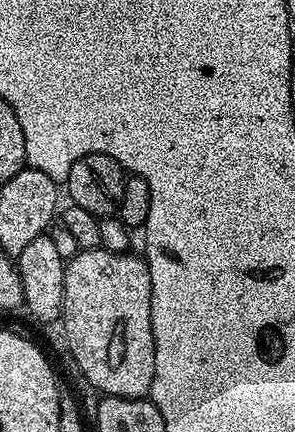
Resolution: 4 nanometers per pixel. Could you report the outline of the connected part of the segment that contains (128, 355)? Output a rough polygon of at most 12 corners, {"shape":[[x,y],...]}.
{"shape":[[79,250],[61,326],[103,396],[145,399],[152,281],[134,253]]}

